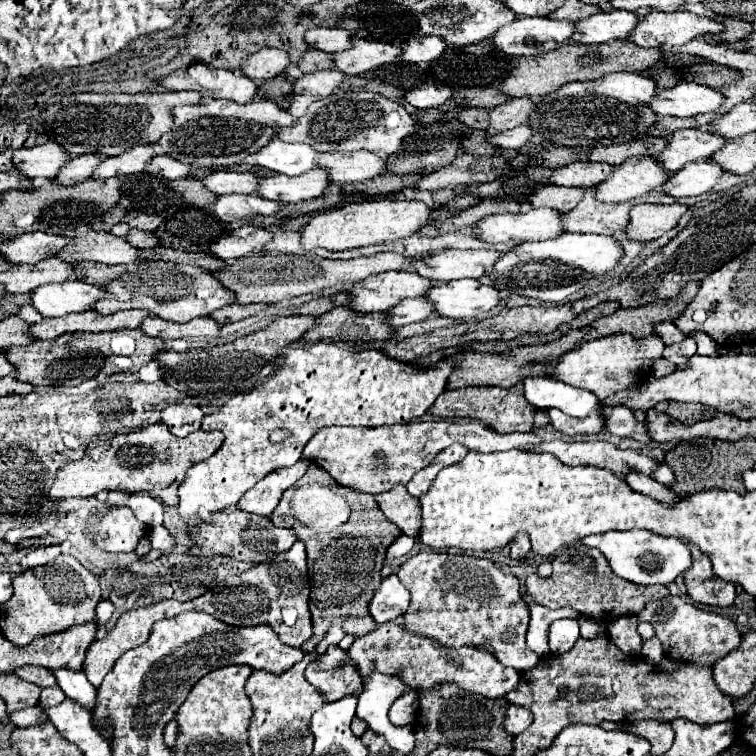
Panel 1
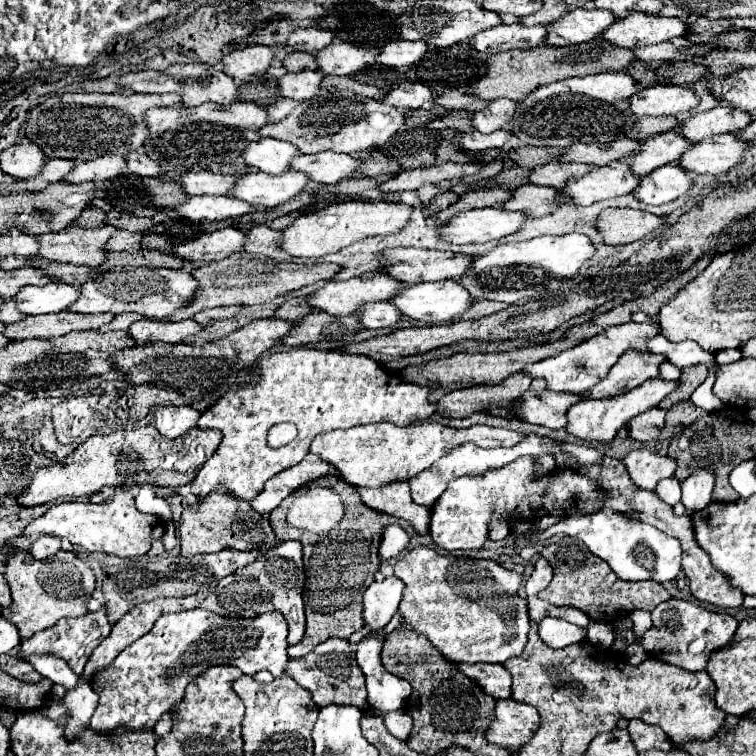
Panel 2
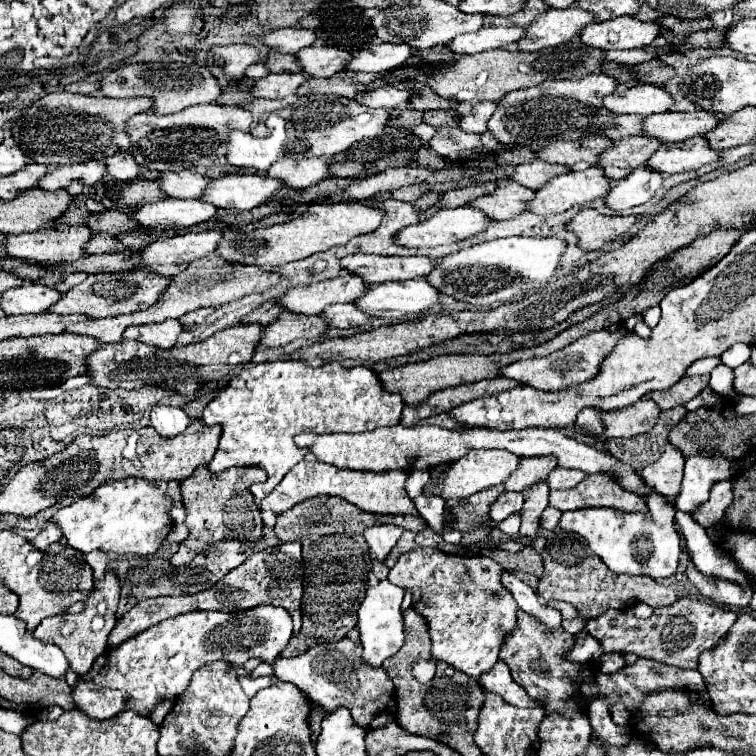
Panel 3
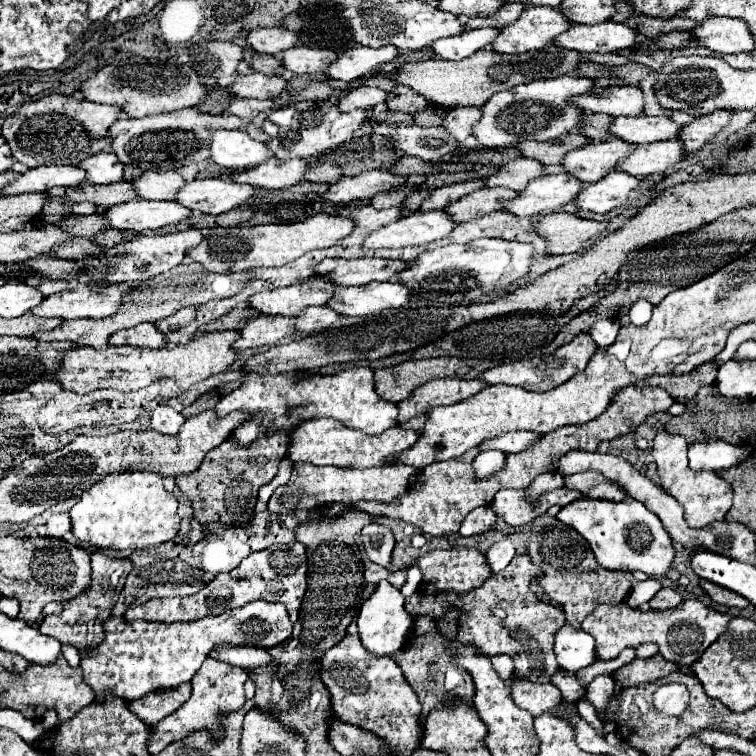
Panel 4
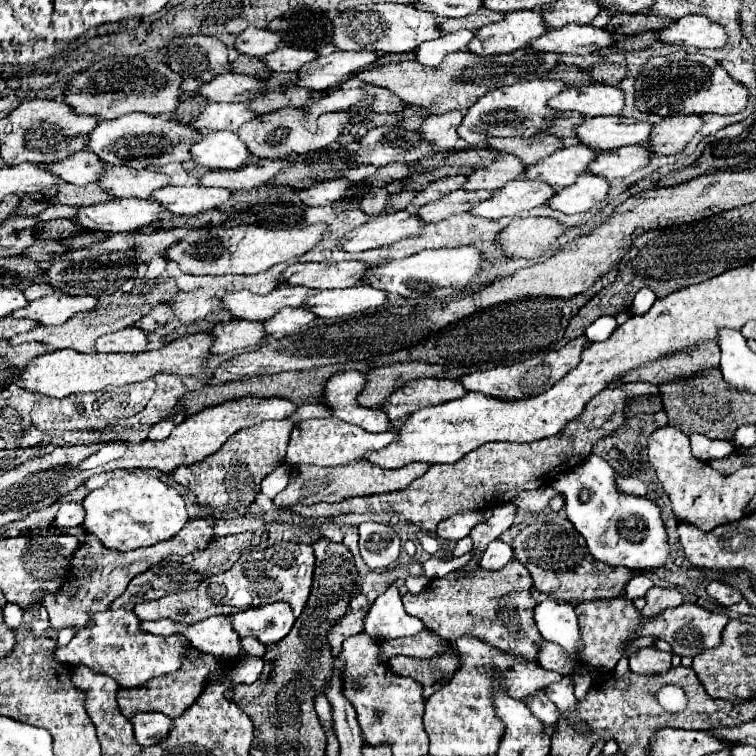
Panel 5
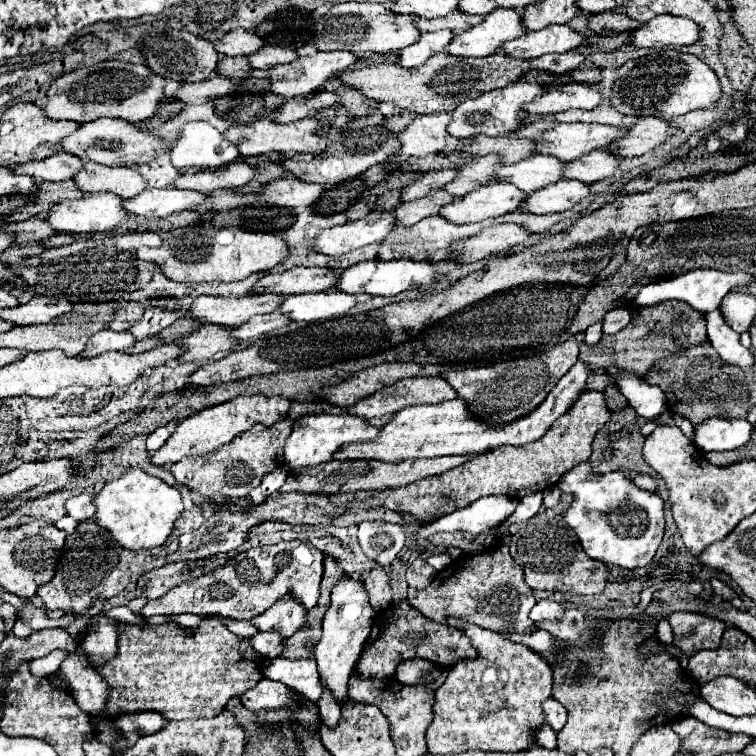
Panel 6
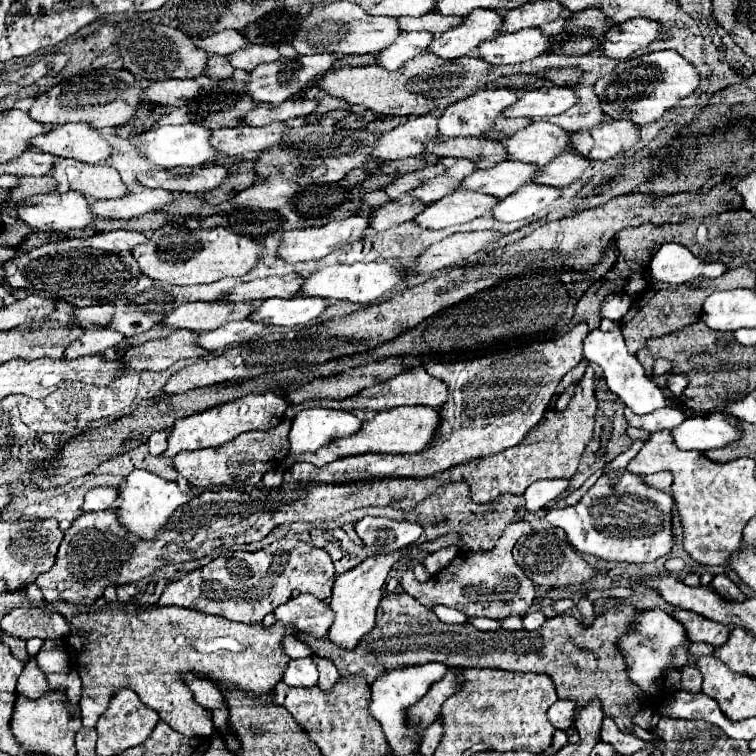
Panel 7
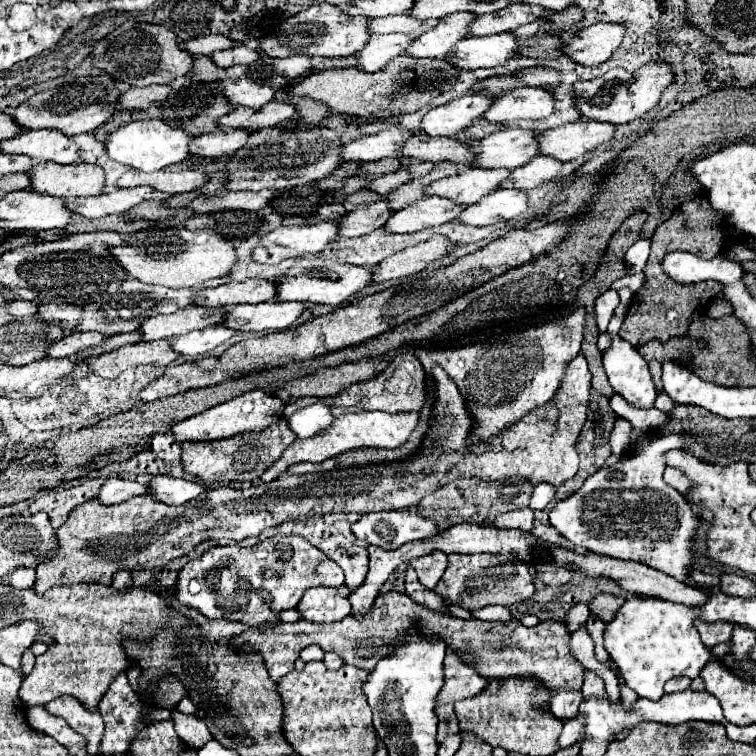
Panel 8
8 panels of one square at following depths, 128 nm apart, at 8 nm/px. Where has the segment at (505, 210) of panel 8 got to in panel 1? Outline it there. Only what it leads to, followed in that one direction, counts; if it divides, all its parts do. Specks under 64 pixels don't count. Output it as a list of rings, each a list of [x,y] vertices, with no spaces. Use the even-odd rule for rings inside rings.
[[[694,162],[686,164],[682,170],[674,172],[670,180],[660,188],[670,196],[682,198],[682,196],[698,196],[710,192],[714,184],[722,178],[728,176],[730,172],[724,172],[720,166],[708,162]]]

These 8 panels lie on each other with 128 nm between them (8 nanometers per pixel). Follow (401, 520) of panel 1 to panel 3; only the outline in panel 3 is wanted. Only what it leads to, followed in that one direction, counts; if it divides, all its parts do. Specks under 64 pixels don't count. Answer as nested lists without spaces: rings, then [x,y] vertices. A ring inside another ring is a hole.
[[[306,454],[284,478],[282,482],[262,500],[262,510],[270,510],[276,514],[286,512],[294,504],[314,498],[314,496],[340,496],[360,510],[372,512],[372,514],[402,514],[402,516],[416,516],[420,518],[412,498],[406,494],[406,478],[408,474],[404,470],[392,470],[392,472],[354,472],[354,470],[340,470],[332,464],[324,464],[316,460],[316,456]]]

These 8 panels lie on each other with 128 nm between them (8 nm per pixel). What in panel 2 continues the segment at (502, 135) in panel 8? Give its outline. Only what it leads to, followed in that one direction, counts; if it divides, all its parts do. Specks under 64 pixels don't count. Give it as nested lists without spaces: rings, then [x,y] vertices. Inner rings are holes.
[[[728,104],[716,106],[710,112],[694,114],[688,120],[684,120],[678,128],[680,136],[686,136],[688,140],[700,142],[718,134],[728,134],[728,132],[740,132],[744,126],[748,126],[754,118],[750,114],[740,112],[738,108],[732,108]]]

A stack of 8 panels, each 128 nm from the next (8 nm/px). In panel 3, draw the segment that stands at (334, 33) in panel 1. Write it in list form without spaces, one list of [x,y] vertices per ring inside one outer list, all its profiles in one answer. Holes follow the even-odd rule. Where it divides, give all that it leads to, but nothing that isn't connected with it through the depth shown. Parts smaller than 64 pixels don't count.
[[[282,28],[264,36],[266,46],[284,54],[296,54],[302,48],[312,46],[314,42],[316,42],[316,32],[306,28]]]

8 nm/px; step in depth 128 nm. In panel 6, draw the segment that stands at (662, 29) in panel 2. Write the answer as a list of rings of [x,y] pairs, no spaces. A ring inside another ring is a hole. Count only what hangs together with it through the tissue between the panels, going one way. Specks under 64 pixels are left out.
[[[560,24],[560,26],[542,28],[538,32],[526,32],[524,36],[504,44],[502,50],[508,56],[516,56],[516,58],[538,58],[552,52],[556,54],[572,52],[578,46],[582,46],[586,40],[588,38],[584,34],[576,32],[568,24]]]

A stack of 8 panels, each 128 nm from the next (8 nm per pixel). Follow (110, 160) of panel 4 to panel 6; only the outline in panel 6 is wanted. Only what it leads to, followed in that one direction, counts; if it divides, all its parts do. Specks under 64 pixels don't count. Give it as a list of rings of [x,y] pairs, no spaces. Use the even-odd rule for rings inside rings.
[[[58,152],[50,158],[44,160],[34,160],[28,164],[18,164],[14,166],[14,170],[18,174],[28,174],[32,176],[36,182],[62,182],[62,180],[72,180],[72,176],[76,176],[76,172],[80,172],[80,168],[84,162],[78,156],[72,156],[68,152]]]

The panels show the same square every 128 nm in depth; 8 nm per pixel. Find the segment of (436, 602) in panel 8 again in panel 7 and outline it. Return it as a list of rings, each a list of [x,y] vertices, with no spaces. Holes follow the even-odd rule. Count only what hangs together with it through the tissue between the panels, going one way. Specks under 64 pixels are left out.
[[[436,606],[436,608],[434,608],[434,614],[436,614],[444,624],[470,624],[468,618],[464,616],[464,612],[452,610],[452,608],[448,608],[448,606]]]

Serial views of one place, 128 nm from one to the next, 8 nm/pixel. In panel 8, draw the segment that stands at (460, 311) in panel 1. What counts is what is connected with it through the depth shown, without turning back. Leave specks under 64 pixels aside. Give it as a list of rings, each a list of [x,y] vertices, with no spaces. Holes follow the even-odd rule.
[[[264,302],[226,308],[224,326],[234,330],[286,330],[302,322],[306,306],[300,302]]]

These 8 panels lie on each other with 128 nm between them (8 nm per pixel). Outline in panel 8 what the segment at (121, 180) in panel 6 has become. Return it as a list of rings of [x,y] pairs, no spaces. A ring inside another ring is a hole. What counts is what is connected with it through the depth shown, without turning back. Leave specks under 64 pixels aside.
[[[38,162],[28,174],[32,176],[32,190],[58,198],[100,196],[106,186],[106,174],[96,164],[62,166]]]

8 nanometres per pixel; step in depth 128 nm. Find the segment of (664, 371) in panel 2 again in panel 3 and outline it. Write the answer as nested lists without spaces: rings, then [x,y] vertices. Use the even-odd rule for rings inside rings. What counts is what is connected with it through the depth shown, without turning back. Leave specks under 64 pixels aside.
[[[704,358],[704,360],[696,360],[696,364],[690,364],[690,368],[686,370],[688,376],[698,376],[698,374],[710,374],[714,366],[720,364],[720,358]]]

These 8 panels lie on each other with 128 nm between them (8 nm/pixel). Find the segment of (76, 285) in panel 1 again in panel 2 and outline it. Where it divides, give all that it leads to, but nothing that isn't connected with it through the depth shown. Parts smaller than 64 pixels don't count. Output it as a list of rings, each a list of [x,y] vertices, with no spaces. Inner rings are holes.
[[[52,282],[46,286],[28,286],[22,288],[14,302],[22,314],[58,314],[70,308],[72,302],[80,298],[80,290],[72,284]]]

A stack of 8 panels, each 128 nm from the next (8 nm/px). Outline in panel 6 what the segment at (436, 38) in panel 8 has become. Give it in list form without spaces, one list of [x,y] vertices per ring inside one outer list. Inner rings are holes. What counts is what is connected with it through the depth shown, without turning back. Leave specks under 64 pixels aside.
[[[498,8],[490,12],[478,26],[456,34],[448,46],[448,52],[454,56],[488,56],[498,52],[508,40],[516,40],[524,34],[526,30],[518,10]]]

